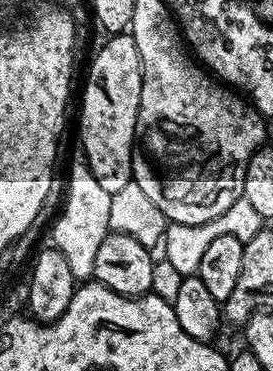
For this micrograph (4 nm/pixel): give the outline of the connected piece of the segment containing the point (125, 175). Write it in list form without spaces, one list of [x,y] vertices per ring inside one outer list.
[[[115,33],[108,39],[111,40],[96,53],[87,71],[87,84],[83,87],[83,112],[79,115],[79,135],[83,138],[82,154],[87,156],[87,164],[93,177],[97,177],[97,185],[113,195],[133,179],[133,156],[137,151],[135,126],[141,105],[143,70],[137,45],[129,33]]]

